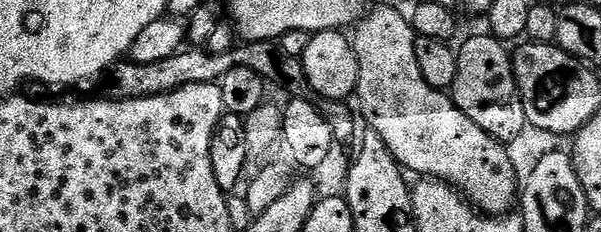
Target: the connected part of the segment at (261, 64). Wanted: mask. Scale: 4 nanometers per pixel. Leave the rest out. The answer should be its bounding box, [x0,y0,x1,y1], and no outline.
[98,41,358,147]

